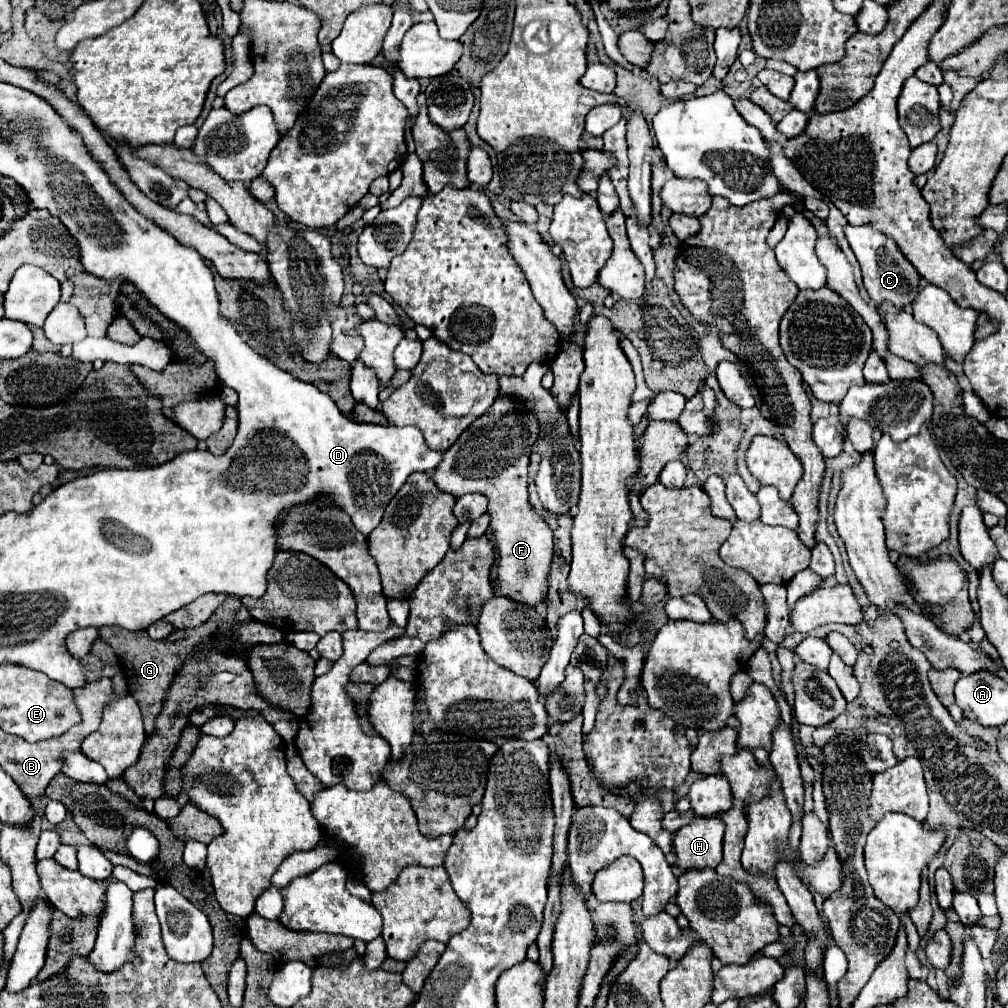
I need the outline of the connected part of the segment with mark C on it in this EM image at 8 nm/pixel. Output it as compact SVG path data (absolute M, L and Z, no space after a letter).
M871 224L845 226L845 236L861 264L865 290L869 292L869 298L875 302L875 306L881 306L883 302L891 302L899 310L911 306L913 300L919 296L921 278L919 278L917 270L913 268L913 264L901 254L897 244L893 240L885 238L885 234L875 230Z

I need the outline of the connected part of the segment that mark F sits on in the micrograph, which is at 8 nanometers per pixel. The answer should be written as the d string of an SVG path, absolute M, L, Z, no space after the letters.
M499 396L491 410L477 418L459 440L443 454L441 464L433 472L439 490L453 496L469 492L481 492L489 498L493 542L497 546L497 580L499 594L537 606L547 596L547 578L553 556L553 536L545 520L541 520L529 504L527 492L527 466L531 456L531 444L537 438L527 424L539 424L535 414L525 406L519 406L515 398Z

